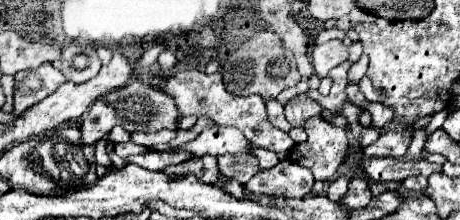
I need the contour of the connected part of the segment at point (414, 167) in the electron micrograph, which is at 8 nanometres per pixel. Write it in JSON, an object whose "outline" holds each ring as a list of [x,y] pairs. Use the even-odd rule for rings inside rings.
{"outline":[[[367,158],[359,164],[363,168],[363,172],[367,174],[367,178],[371,182],[401,182],[407,176],[431,176],[435,172],[441,172],[441,164],[433,164],[427,160],[395,160],[395,158],[387,158],[387,160],[375,160],[375,158]]]}

